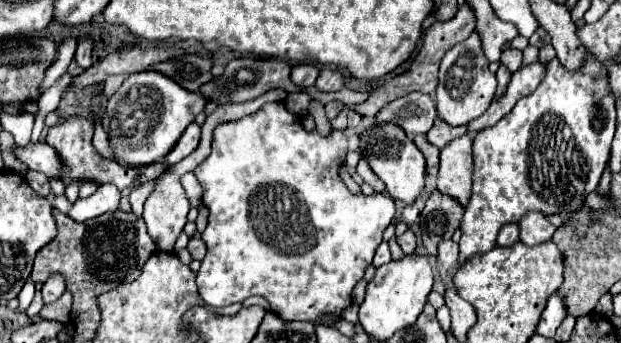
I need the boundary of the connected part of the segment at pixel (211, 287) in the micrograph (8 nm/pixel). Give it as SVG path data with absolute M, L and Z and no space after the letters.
M269 102L259 112L251 114L251 116L245 116L241 120L227 122L227 124L221 124L215 128L213 150L211 150L209 158L195 170L195 176L197 176L199 184L203 186L203 204L209 208L209 224L201 234L201 238L207 246L207 256L201 262L201 270L197 272L197 278L195 278L199 294L205 300L205 304L209 304L213 308L221 308L221 306L229 306L235 302L243 302L249 296L263 296L269 302L271 312L279 314L283 320L307 320L313 324L321 324L319 318L325 314L335 316L335 320L341 320L341 312L345 308L349 308L353 302L351 300L353 286L363 278L365 268L373 262L375 250L383 242L383 230L395 218L395 202L391 200L389 194L375 192L372 195L355 195L347 190L347 186L339 178L339 164L345 160L345 154L347 154L345 132L337 130L331 136L319 136L317 132L307 132L303 128L303 124L299 122L299 118L293 116L285 108L283 102Z

